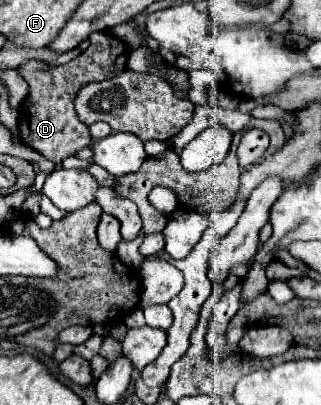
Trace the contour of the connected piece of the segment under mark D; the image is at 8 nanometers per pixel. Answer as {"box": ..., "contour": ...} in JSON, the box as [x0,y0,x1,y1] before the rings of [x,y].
{"box":[18,31,128,165],"contour":[[[108,31],[92,33],[90,35],[90,47],[72,59],[68,65],[60,67],[40,67],[36,61],[26,61],[20,65],[22,77],[30,85],[28,97],[22,101],[22,107],[18,109],[18,127],[20,127],[20,139],[24,145],[38,151],[42,157],[50,159],[52,163],[60,165],[66,157],[74,155],[78,149],[90,145],[90,131],[84,123],[78,121],[74,113],[74,99],[82,85],[88,85],[92,81],[110,79],[116,73],[124,71],[128,59],[128,47],[118,41]]]}

